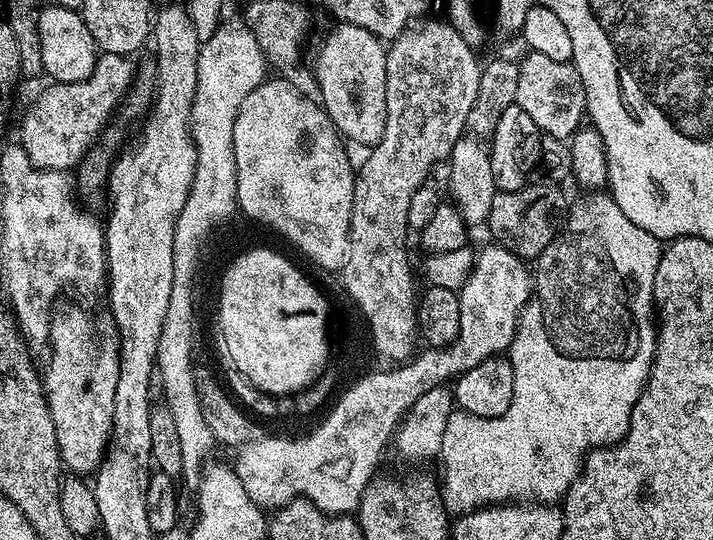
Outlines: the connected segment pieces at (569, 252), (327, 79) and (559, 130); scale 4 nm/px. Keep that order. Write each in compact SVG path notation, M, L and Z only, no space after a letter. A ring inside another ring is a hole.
M596 190L589 196L592 197L578 201L573 208L571 205L566 214L566 227L534 261L534 291L520 314L520 321L512 339L512 347L506 353L507 359L512 361L512 373L514 374L514 398L510 402L510 410L506 410L506 414L502 414L498 418L482 418L481 416L471 416L468 412L453 410L446 422L446 434L442 434L438 463L440 463L441 470L444 471L440 501L450 514L474 512L477 508L513 502L555 505L557 502L563 501L570 486L580 476L580 469L584 467L584 458L589 452L594 451L595 448L607 448L614 445L628 433L632 411L642 394L644 383L652 373L652 359L656 356L658 324L654 319L652 295L654 294L654 274L658 274L662 242L658 238L654 238L654 234L642 230L642 226L634 226L634 222L630 222L630 218L626 218L626 214L622 214L622 210L618 210L611 195Z
M343 22L335 26L337 28L333 32L325 34L316 52L316 84L320 87L318 100L345 141L353 140L356 144L371 146L379 142L386 130L386 44L362 26Z
M528 52L525 57L518 64L520 73L515 104L534 118L543 135L567 141L581 127L586 116L582 78L571 62L554 62L554 58L546 58L546 54L537 52Z

